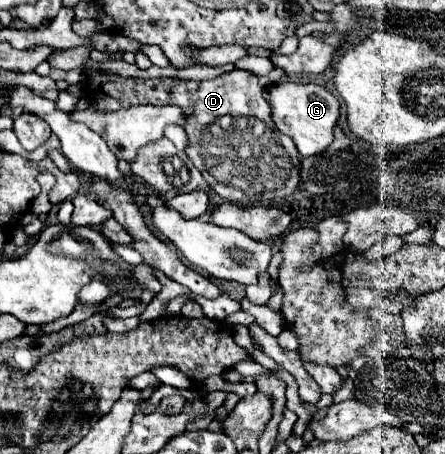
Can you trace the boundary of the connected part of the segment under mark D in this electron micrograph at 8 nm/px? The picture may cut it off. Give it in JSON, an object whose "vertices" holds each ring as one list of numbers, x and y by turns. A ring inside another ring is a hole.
{"vertices":[[233,69,231,73,223,73,211,81,187,81,187,79,169,79,169,77,165,79,127,79,127,77,113,75,113,73,89,73,87,89,91,89,91,97,97,101,97,107,101,109,119,109,119,107,131,107,131,105,177,105,181,107,183,113,187,115,187,123,183,125,187,133,185,153,202,173,207,185,210,185,211,189,225,201,235,201,241,205,265,205,273,199,291,195,303,183,299,175,297,147,287,135,277,131,275,123,271,121,271,107,263,97,263,87,251,71],[217,145,239,145,237,149,241,151,227,149,227,157,217,157]]}

